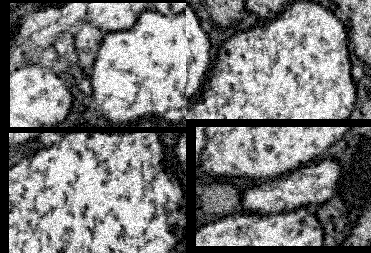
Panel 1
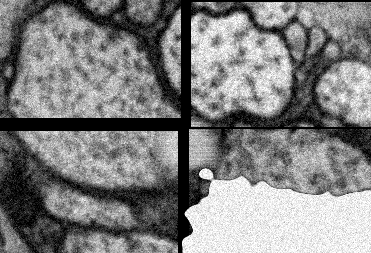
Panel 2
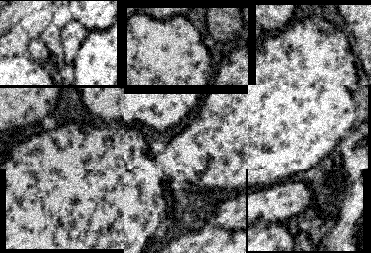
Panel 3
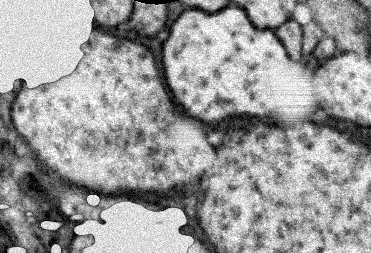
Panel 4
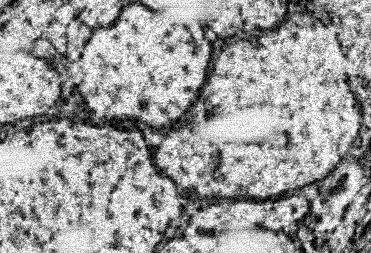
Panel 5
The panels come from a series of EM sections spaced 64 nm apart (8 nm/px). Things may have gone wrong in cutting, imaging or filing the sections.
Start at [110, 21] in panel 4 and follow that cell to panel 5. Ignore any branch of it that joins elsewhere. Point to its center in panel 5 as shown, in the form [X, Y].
[263, 9]

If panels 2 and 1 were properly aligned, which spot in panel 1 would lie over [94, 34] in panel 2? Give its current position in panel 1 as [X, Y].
[272, 37]

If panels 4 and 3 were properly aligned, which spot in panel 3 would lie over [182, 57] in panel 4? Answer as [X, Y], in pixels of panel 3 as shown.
[190, 64]

